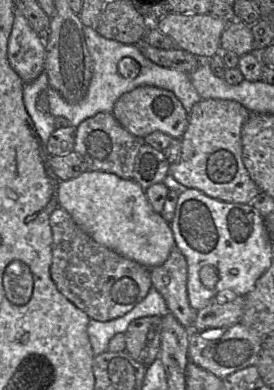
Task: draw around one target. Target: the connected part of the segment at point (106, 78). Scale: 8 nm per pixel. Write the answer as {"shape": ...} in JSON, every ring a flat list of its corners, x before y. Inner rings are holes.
{"shape":[[84,26,83,31,86,45,93,61,93,74,87,94,82,101,76,104,66,102,55,89,50,87,47,75,44,72,35,80,24,85,24,106,43,145,56,130,56,117,66,118,70,126,76,127,83,120,98,113,111,113,115,102,122,94,140,86,154,86,171,91,180,100,188,113,194,104,201,100,189,74,157,65,144,56,139,45,127,45,104,38,97,32,95,27],[39,95,47,97,49,112,41,112,36,108,36,99]]}

